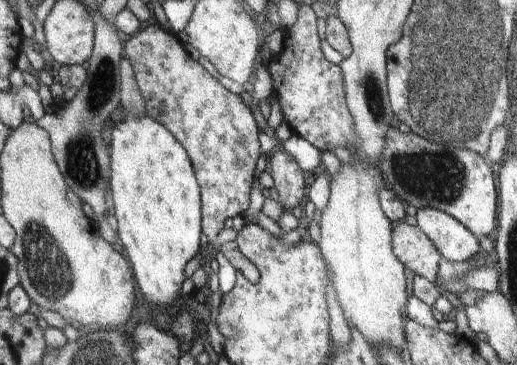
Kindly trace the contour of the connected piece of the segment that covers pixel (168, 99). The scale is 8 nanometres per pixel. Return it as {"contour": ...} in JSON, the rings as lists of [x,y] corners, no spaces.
{"contour":[[[156,24],[149,25],[145,29],[139,30],[129,41],[125,43],[124,46],[124,57],[130,61],[131,67],[133,68],[133,75],[135,75],[135,81],[137,81],[137,87],[141,91],[141,97],[145,101],[146,115],[159,121],[161,125],[164,125],[170,132],[171,135],[175,136],[175,139],[185,147],[185,151],[189,153],[189,159],[191,160],[193,171],[195,177],[197,178],[200,187],[200,200],[202,203],[202,232],[208,238],[208,241],[214,243],[217,239],[217,235],[223,231],[223,223],[225,219],[234,218],[235,216],[241,216],[249,209],[250,206],[250,189],[252,187],[252,182],[255,175],[255,166],[257,165],[257,159],[261,156],[261,151],[259,147],[259,140],[257,135],[259,135],[259,129],[257,128],[257,122],[255,122],[255,117],[253,112],[245,105],[245,102],[241,99],[241,96],[233,94],[230,90],[227,90],[219,80],[212,77],[198,61],[191,58],[191,55],[183,48],[183,43],[179,41],[180,39],[177,35],[168,33],[165,29],[162,29]]]}

